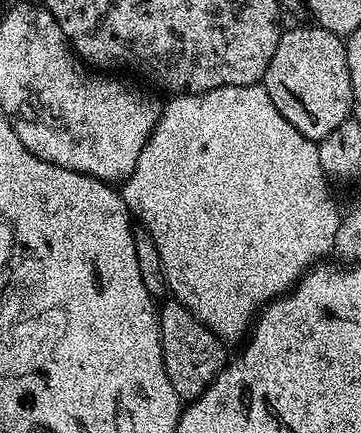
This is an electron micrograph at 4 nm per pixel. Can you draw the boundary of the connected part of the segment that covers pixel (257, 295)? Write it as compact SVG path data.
M241 85L240 87L216 87L203 93L184 93L169 98L167 105L161 106L158 122L144 143L144 151L140 151L140 159L136 159L136 167L132 175L121 182L120 192L124 203L130 208L131 214L140 220L141 228L152 235L152 243L156 243L156 251L160 251L160 263L164 263L164 279L169 296L179 301L184 307L196 315L202 323L216 334L224 343L241 342L249 334L254 318L270 301L275 301L283 293L290 292L294 284L310 272L322 257L334 248L336 231L340 231L343 214L338 213L337 205L330 199L328 178L320 167L320 151L317 144L305 137L280 111L276 111L276 103L268 99L265 85Z

